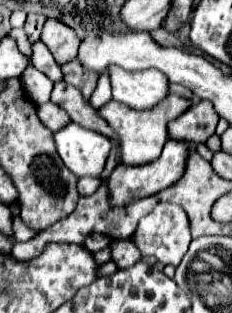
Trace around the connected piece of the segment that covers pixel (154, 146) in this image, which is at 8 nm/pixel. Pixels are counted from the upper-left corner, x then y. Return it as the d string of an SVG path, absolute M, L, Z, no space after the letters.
M167 94L159 104L155 104L155 108L149 110L133 110L121 102L111 100L109 104L105 104L99 114L109 122L109 126L119 134L121 138L121 164L129 164L129 166L137 166L137 164L147 164L153 162L155 158L161 156L161 150L165 146L165 142L169 140L167 134L167 122L181 116L187 108L193 106L193 100L181 98L177 94Z

